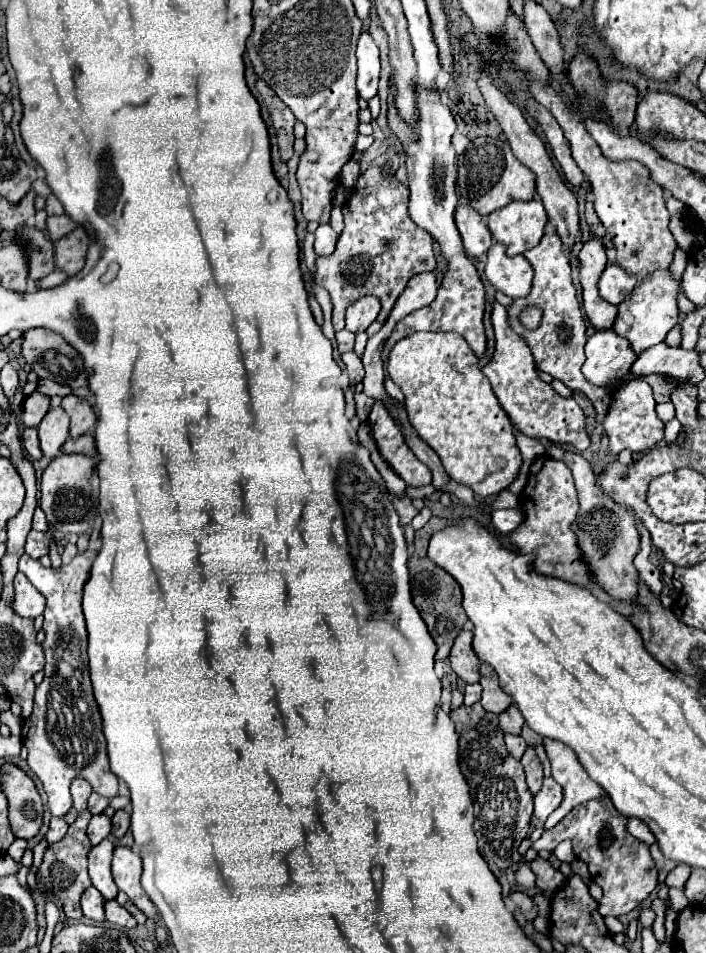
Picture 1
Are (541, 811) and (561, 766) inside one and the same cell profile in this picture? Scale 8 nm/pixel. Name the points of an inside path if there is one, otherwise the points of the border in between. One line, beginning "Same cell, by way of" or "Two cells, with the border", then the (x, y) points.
Two cells, with the border (541, 824), (545, 823), (548, 816), (556, 808), (560, 807), (563, 800), (563, 788), (551, 777)

